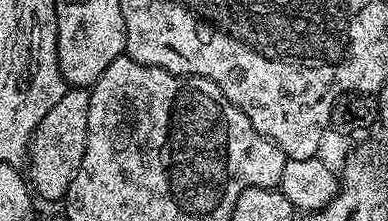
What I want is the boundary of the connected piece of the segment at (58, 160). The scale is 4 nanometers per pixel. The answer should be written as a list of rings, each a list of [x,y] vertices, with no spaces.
[[[85,89],[66,90],[63,98],[57,100],[56,105],[49,110],[47,117],[33,128],[33,138],[27,148],[27,163],[30,163],[27,170],[27,179],[32,190],[38,196],[45,199],[64,200],[65,194],[69,192],[71,181],[83,161],[83,153],[87,149],[87,113],[89,112],[89,91]]]

